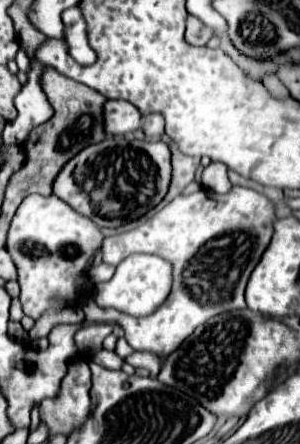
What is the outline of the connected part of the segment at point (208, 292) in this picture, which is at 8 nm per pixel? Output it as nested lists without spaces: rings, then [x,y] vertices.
[[[234,186],[228,194],[216,194],[214,190],[200,188],[198,192],[192,192],[188,196],[180,194],[172,202],[164,204],[162,208],[158,208],[146,220],[142,220],[140,224],[136,224],[130,230],[112,232],[116,228],[110,228],[106,230],[106,233],[104,230],[105,238],[102,243],[102,260],[113,266],[120,264],[124,260],[124,256],[138,254],[138,252],[156,254],[156,256],[164,258],[166,262],[170,262],[172,264],[172,290],[170,290],[166,302],[156,312],[142,316],[142,318],[126,316],[116,310],[104,310],[104,308],[96,306],[94,300],[84,300],[80,304],[80,308],[84,310],[88,322],[116,320],[124,328],[126,340],[134,350],[152,352],[164,362],[174,352],[174,348],[178,348],[178,344],[182,344],[200,324],[204,324],[212,316],[218,316],[222,312],[236,310],[236,308],[246,308],[244,288],[246,288],[250,272],[258,264],[262,252],[266,250],[266,246],[272,238],[274,220],[276,220],[276,216],[274,216],[274,206],[270,204],[270,200],[266,200],[266,196],[262,196],[250,188]]]

